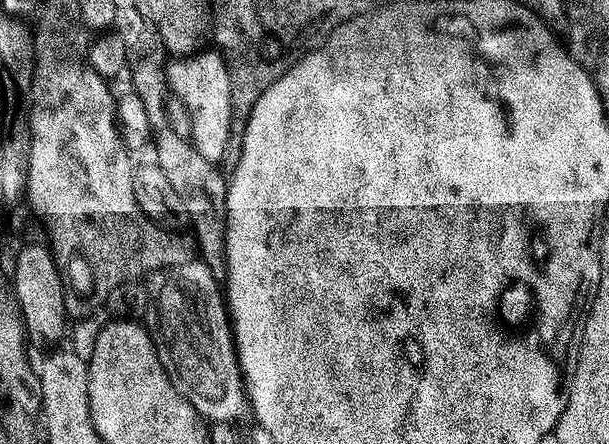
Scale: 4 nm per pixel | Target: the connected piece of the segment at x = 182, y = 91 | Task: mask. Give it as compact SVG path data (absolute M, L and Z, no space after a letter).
M215 50L205 55L196 53L188 57L176 57L166 67L166 87L181 102L191 120L190 142L210 164L220 163L226 149L226 137L230 130L228 106L228 81L224 64Z

